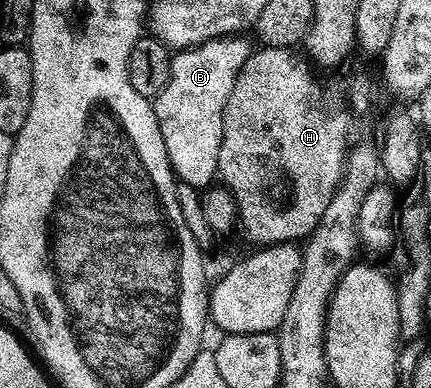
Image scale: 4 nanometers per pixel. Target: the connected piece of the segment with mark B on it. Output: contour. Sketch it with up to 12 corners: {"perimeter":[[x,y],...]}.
{"perimeter":[[240,33],[173,54],[154,100],[179,182],[217,178]]}

